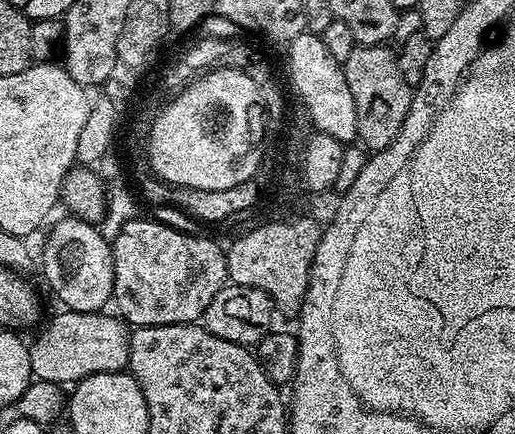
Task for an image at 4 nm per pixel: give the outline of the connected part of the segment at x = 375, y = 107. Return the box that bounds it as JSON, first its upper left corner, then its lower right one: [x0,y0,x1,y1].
[342,44,412,151]

